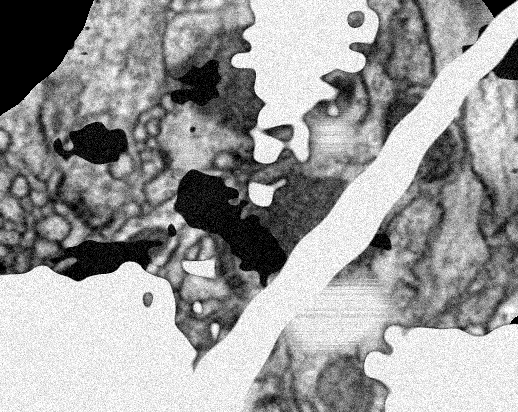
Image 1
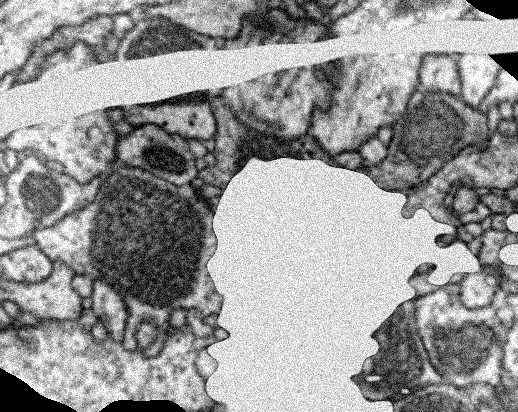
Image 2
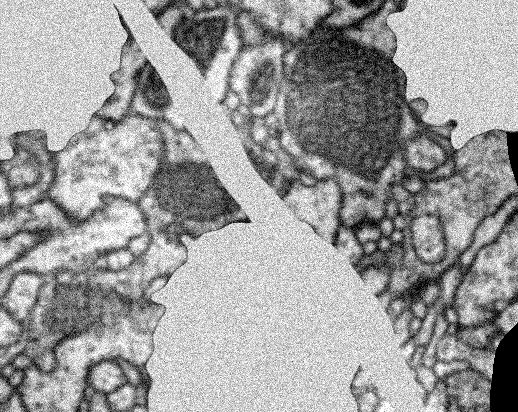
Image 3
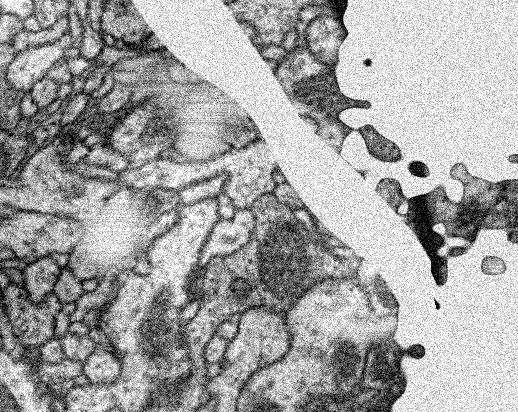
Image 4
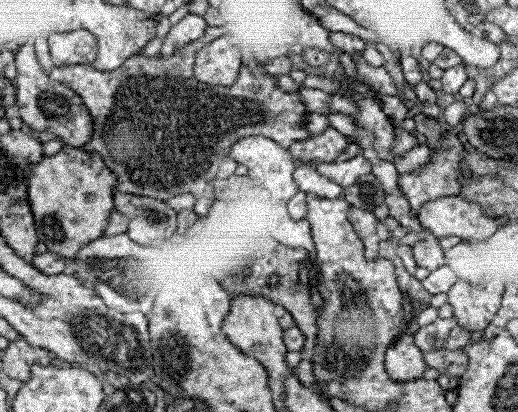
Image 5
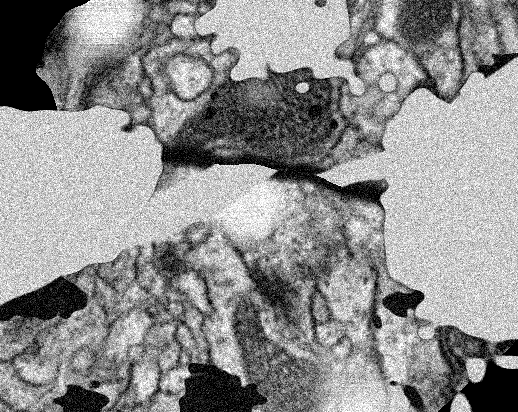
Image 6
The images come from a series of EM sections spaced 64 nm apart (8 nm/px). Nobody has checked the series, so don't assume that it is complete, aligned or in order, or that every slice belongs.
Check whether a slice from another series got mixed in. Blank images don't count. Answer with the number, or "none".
none

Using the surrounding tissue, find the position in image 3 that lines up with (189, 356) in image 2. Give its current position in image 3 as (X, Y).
(431, 204)

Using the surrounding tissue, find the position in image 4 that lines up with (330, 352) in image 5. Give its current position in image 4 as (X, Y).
(178, 363)

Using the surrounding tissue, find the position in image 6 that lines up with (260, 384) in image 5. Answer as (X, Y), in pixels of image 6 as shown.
(383, 350)

